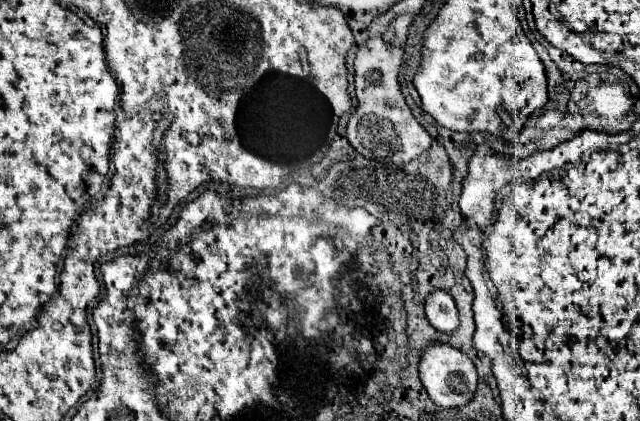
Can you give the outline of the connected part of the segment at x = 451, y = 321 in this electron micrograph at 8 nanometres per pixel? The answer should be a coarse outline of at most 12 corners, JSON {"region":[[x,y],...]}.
{"region":[[444,290],[428,296],[426,318],[452,334],[460,326],[454,300]]}

